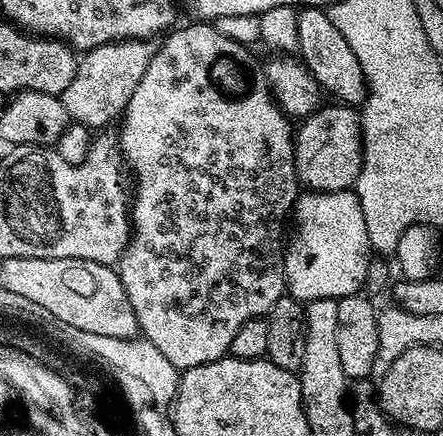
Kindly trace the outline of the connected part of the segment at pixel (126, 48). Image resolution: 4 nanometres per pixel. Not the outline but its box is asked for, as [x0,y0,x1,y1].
[61,39,157,129]

